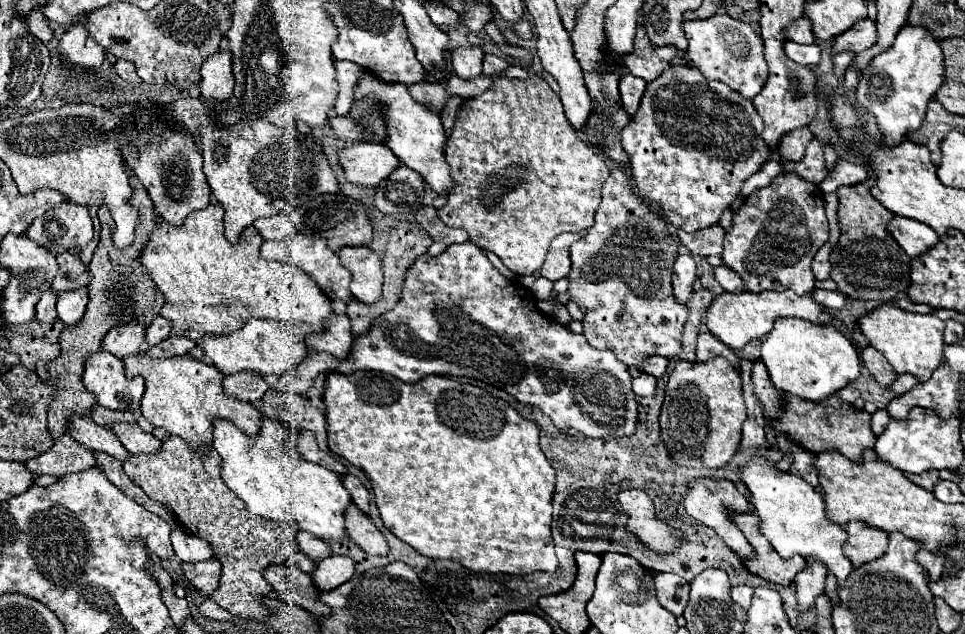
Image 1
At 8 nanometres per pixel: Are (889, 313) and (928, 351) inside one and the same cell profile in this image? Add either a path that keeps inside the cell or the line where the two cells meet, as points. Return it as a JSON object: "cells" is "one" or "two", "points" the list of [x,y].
{"cells":"one","points":[[914,329]]}

